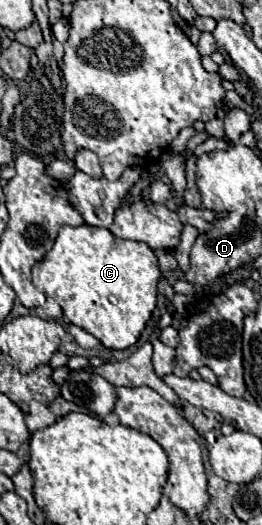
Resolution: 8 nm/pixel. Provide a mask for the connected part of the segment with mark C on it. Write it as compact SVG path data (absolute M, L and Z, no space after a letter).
M64 225L54 241L54 247L32 267L32 281L34 287L44 291L48 297L56 299L64 311L64 317L72 323L82 327L84 331L92 333L104 347L108 349L126 349L132 347L140 333L146 327L154 307L156 307L156 285L160 279L158 259L154 251L138 241L124 241L112 237L112 233L104 227L80 225L70 227Z

